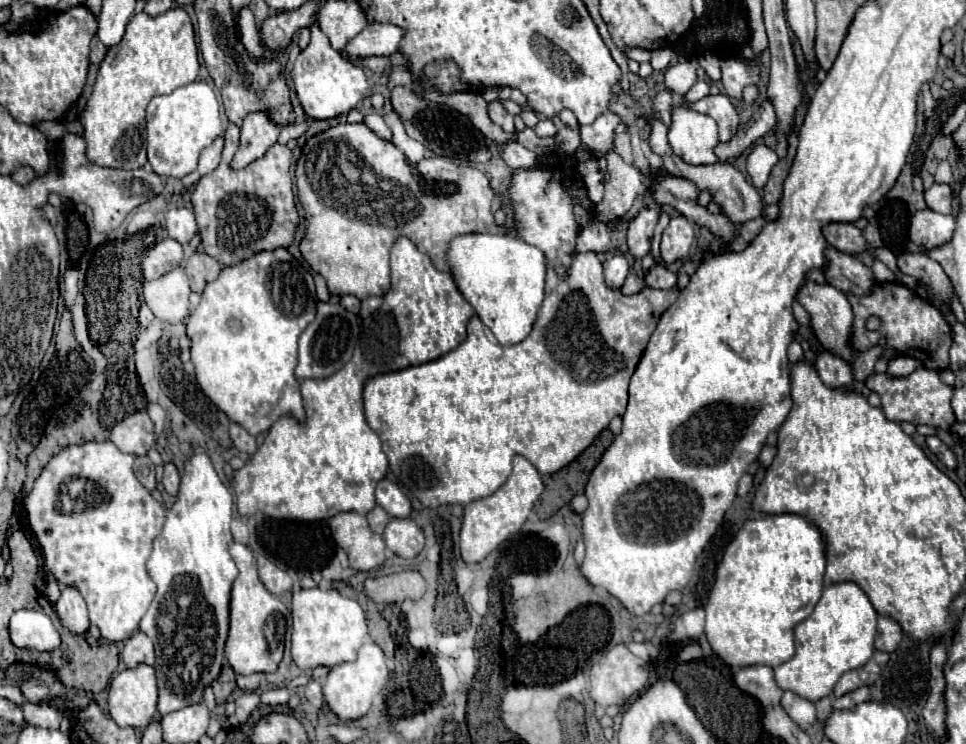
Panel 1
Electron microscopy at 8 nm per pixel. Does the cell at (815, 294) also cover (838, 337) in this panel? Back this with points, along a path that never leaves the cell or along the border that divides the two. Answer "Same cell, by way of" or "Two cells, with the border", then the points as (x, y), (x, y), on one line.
Same cell, by way of (841, 302)

